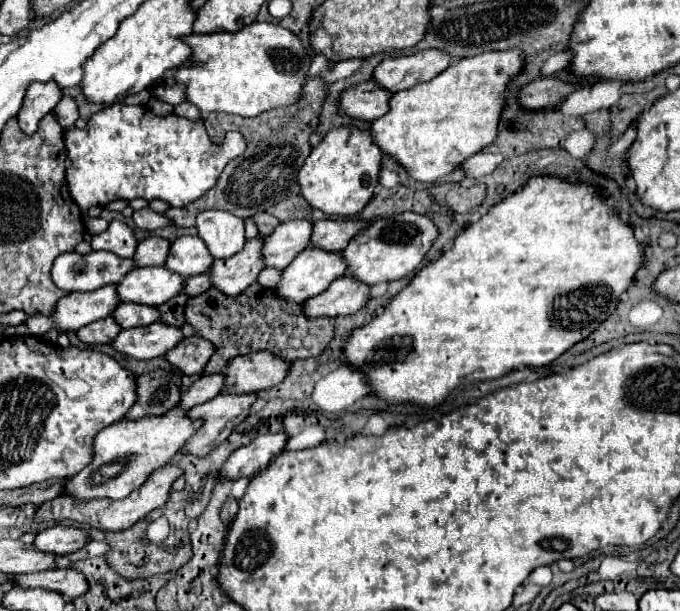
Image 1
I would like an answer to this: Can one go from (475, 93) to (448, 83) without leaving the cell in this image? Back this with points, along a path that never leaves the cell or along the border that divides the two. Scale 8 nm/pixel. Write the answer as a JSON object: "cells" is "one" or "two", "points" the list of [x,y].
{"cells":"one","points":[[460,91]]}

